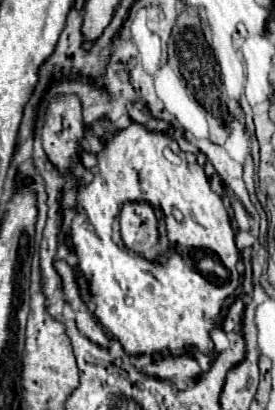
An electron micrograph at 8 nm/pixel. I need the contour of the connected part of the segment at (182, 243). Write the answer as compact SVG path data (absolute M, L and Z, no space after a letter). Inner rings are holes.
M131 121L131 125L125 127L125 129L121 129L121 131L117 131L117 133L113 135L113 139L101 143L101 151L95 155L95 159L97 159L97 165L89 169L89 171L93 173L91 183L79 187L79 191L77 191L77 205L79 205L79 207L77 207L77 215L79 215L79 217L75 217L73 223L71 223L71 243L73 243L73 251L75 251L75 255L77 255L77 267L83 269L83 271L89 271L89 275L91 275L89 287L91 287L91 297L93 297L93 301L95 301L95 305L97 305L95 317L99 319L99 323L101 323L107 331L111 331L111 333L119 339L119 343L123 345L123 349L125 349L129 355L141 355L141 353L153 355L153 353L167 353L167 351L175 353L175 351L191 349L193 345L197 345L199 351L203 351L203 353L207 353L207 355L213 357L213 343L211 343L211 339L209 339L209 331L215 327L215 321L219 319L221 303L223 303L229 295L233 295L235 289L241 285L241 277L239 277L239 271L237 271L239 249L235 247L235 233L233 233L233 229L231 229L229 215L227 215L227 211L225 211L225 207L223 207L223 201L221 201L221 197L219 197L217 193L211 191L211 183L209 183L209 179L207 179L203 167L197 163L195 153L181 153L177 141L173 141L167 133L149 131L143 123ZM165 147L171 147L173 151L177 151L177 153L181 155L181 163L179 163L179 165L173 165L171 161L165 159L165 155L163 155L163 149L165 149ZM139 197L151 197L151 205L159 205L159 209L161 209L161 215L163 215L163 221L165 221L165 227L167 227L167 237L169 237L169 243L173 245L171 255L169 255L169 257L163 257L163 261L149 261L149 259L145 259L143 255L137 255L137 253L133 253L133 251L127 251L127 249L119 249L119 247L113 243L113 239L111 239L111 225L113 225L113 221L117 219L117 215L119 215L119 211L121 211L121 205L123 205L125 201L139 202Z

